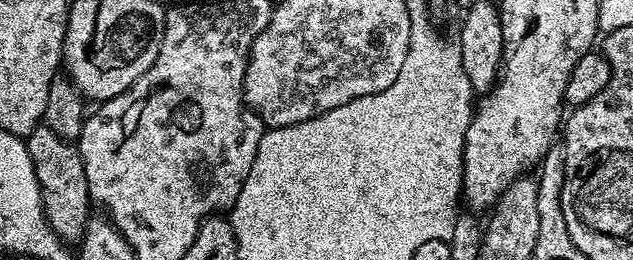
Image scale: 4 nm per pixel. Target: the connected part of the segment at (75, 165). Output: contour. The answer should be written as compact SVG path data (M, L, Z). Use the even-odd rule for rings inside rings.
M46 125L36 127L35 132L26 136L27 155L31 158L33 178L39 183L39 196L43 198L43 212L47 218L47 223L53 228L55 235L69 243L78 242L87 230L87 220L93 211L89 185L85 181L85 165L79 156L78 146L74 142L57 137L53 129Z

